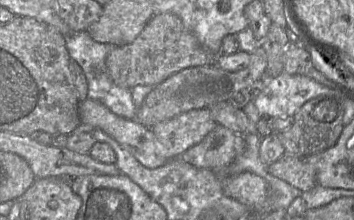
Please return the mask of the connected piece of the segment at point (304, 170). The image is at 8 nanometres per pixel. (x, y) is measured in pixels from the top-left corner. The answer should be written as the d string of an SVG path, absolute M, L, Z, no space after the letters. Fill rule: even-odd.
M283 155L268 166L268 171L302 192L309 191L317 185L315 169L304 158Z

